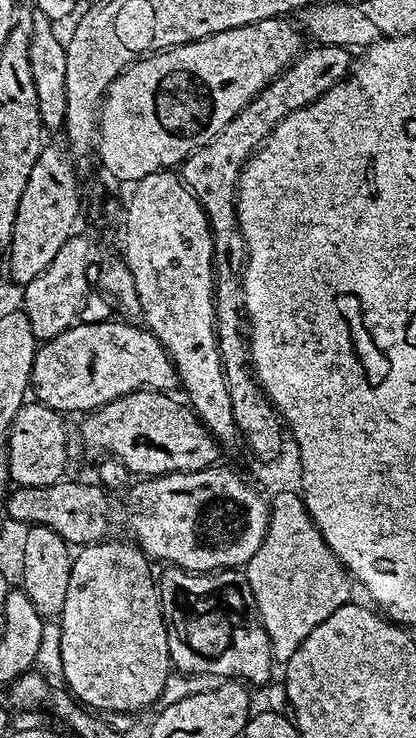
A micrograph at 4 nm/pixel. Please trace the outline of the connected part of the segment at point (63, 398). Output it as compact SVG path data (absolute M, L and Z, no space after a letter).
M119 319L103 320L97 324L77 322L71 328L62 330L62 334L43 341L37 347L32 367L32 388L35 399L61 414L69 414L68 412L87 414L131 392L151 390L171 393L172 387L175 389L178 384L176 367L166 354L162 342L158 342L158 338L154 338L154 334L147 328L143 326L135 328L132 325L135 323Z

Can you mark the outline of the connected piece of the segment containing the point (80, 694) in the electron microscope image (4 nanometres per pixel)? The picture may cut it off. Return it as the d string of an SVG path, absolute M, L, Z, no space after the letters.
M98 540L94 544L83 545L73 555L70 590L66 590L64 609L58 617L63 683L68 683L67 691L79 703L97 713L118 711L140 714L143 708L161 699L168 673L174 668L168 649L168 627L160 609L158 580L154 572L152 576L153 565L139 546L125 540Z

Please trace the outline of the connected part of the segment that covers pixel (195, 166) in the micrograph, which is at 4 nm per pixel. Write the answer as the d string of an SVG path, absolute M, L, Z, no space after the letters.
M322 44L312 46L309 52L308 49L301 51L233 120L222 126L213 140L206 142L206 146L194 149L179 165L180 179L194 194L194 198L198 198L202 210L208 216L208 225L212 231L212 266L217 277L239 277L246 259L244 235L240 233L240 223L236 217L236 193L244 163L264 143L274 126L282 122L282 118L326 94L326 90L348 75L353 63L353 53L347 47Z

